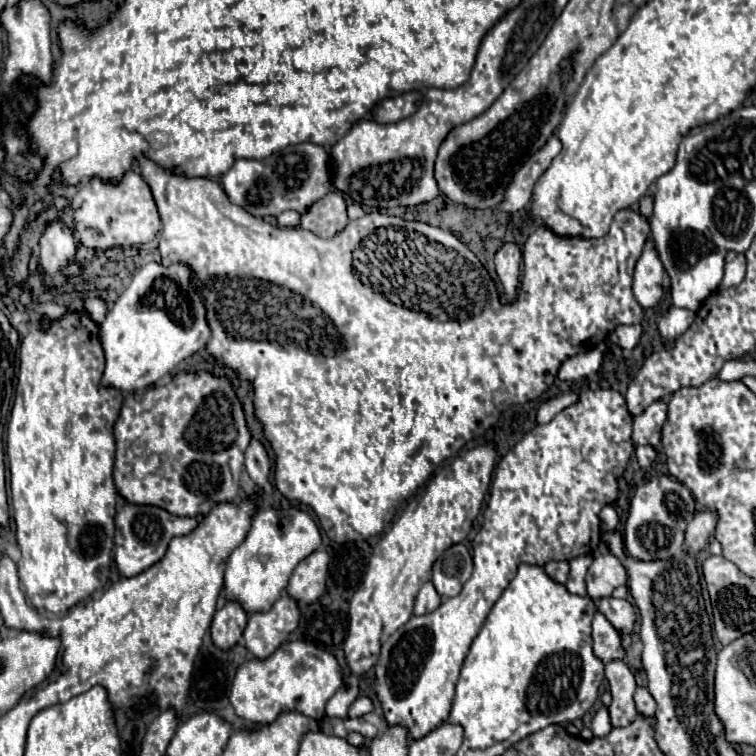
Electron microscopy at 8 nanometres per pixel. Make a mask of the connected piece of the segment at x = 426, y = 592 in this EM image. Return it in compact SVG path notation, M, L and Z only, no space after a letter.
M426 582L426 584L420 588L418 596L416 596L416 602L414 602L414 614L426 614L426 612L432 612L432 610L436 610L438 606L440 606L440 596L438 596L434 584L432 584L432 582Z

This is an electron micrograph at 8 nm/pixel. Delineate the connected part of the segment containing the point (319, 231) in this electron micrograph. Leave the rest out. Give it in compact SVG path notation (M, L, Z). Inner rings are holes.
M330 192L322 200L314 202L300 220L300 226L314 232L320 238L332 238L348 224L346 202L340 192Z

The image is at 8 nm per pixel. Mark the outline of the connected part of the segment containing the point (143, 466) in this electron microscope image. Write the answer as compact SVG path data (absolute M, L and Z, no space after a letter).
M180 372L166 386L148 388L142 394L128 394L113 433L116 443L114 482L118 494L124 496L128 504L158 506L174 516L200 518L216 504L234 502L242 492L240 478L244 474L244 452L250 444L250 432L242 404L226 378L214 378L210 372Z

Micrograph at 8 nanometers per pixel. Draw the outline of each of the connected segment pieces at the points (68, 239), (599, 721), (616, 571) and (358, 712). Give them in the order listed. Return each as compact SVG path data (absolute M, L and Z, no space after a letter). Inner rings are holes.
M60 220L52 222L44 230L44 234L40 236L40 266L44 270L44 286L46 288L60 288L68 280L68 276L80 276L82 274L82 266L76 260L76 240L74 240L74 234Z
M600 708L592 720L592 732L594 736L606 736L612 730L610 718L608 718L608 708Z
M604 542L598 544L598 548L592 554L592 564L586 572L586 590L592 600L600 600L612 594L614 588L626 584L628 574L622 566L622 562L610 554L608 546Z
M360 696L360 698L356 698L354 704L350 706L348 716L352 716L352 718L356 718L356 716L364 716L364 714L368 714L372 708L374 708L374 706L372 706L372 700L366 698L366 696Z

